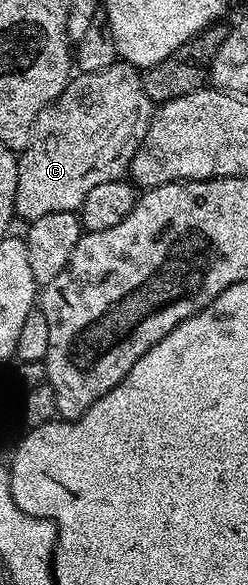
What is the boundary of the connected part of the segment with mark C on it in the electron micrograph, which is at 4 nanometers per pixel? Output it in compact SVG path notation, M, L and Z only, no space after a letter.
M118 59L110 67L93 73L77 72L62 95L40 112L32 128L30 143L19 154L16 217L31 223L42 219L42 215L54 215L54 211L76 213L98 183L121 180L129 172L153 112L154 102L146 95L141 70L127 61Z

